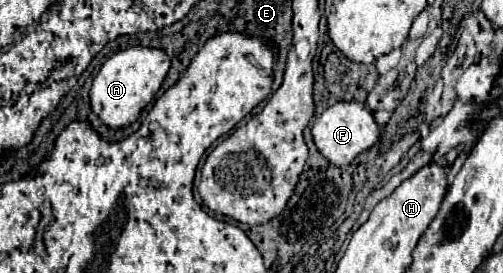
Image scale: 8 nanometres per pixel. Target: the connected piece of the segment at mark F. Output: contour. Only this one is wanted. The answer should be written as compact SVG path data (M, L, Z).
M336 102L312 126L312 136L326 160L336 166L348 166L358 154L370 150L380 140L380 128L372 116L372 112L358 102Z

